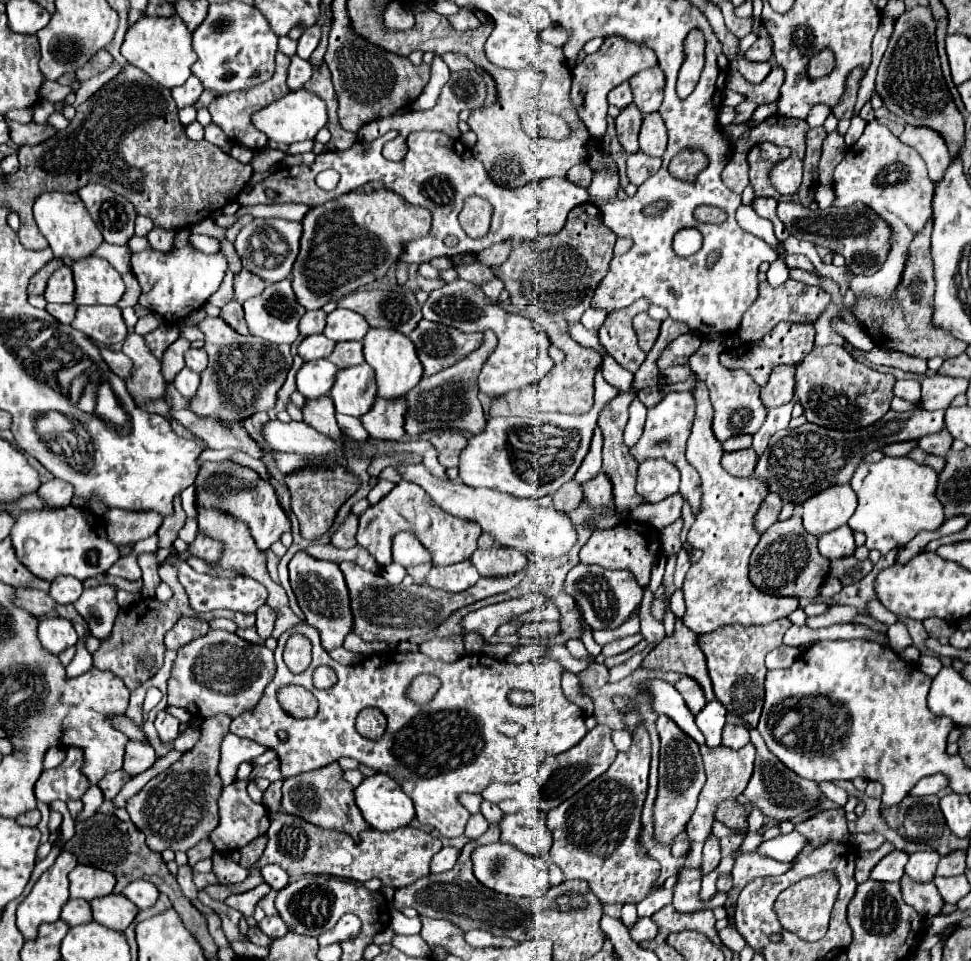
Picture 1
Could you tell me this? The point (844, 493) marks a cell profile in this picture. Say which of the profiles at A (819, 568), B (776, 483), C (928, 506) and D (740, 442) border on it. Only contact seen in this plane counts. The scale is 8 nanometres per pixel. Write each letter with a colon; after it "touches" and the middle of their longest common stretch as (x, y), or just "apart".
A: touches (805, 528)
B: touches (822, 490)
C: touches (856, 501)
D: apart

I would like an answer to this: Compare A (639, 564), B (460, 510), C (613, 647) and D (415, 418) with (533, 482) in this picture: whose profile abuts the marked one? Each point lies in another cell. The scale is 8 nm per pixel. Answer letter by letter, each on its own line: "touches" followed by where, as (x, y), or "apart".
A: apart
B: touches (494, 489)
C: apart
D: touches (481, 431)

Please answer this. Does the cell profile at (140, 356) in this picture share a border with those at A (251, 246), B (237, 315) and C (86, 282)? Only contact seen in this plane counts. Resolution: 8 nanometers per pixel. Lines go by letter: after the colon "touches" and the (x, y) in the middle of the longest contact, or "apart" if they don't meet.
A: apart
B: apart
C: apart

